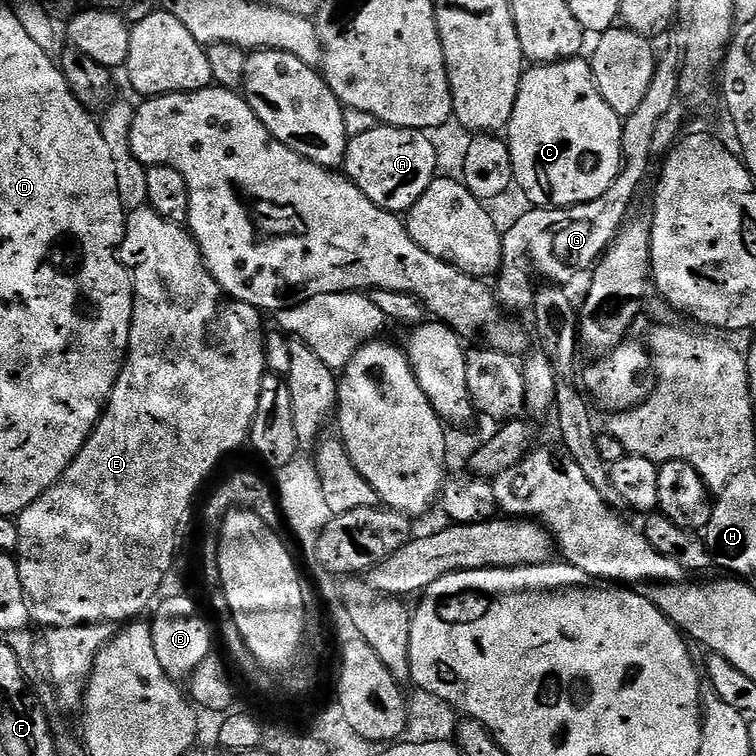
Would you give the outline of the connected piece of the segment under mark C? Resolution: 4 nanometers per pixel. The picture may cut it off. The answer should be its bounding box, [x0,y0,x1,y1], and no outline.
[506,59,622,208]

